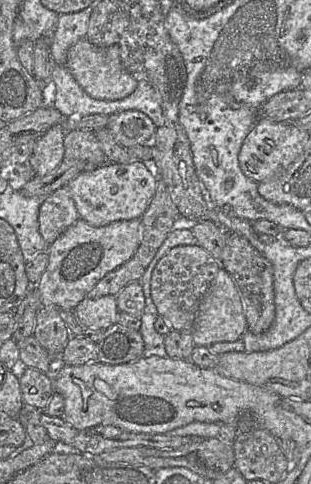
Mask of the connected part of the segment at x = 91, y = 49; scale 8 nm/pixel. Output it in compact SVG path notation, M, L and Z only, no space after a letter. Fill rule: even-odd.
M86 37L82 38L69 49L65 67L82 89L95 99L122 99L133 93L138 85L138 81L123 66L120 47L117 44L109 47L97 47Z

